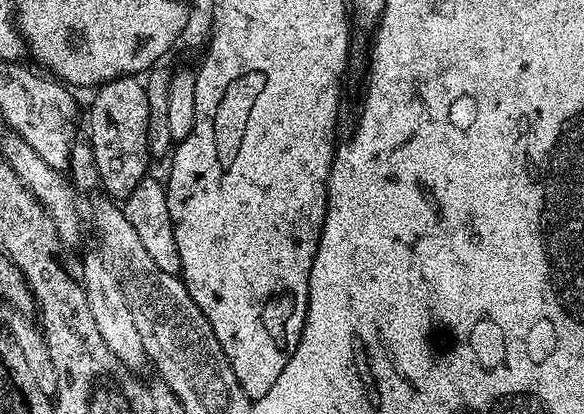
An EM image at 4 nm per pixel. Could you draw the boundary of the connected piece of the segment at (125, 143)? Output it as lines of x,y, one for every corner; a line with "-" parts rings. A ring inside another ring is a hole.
139,75
119,76
95,89
92,109
88,112
88,132
96,169
100,175
99,187
105,188
109,197
123,202
128,195
149,175
150,157
148,155
148,90
145,81

